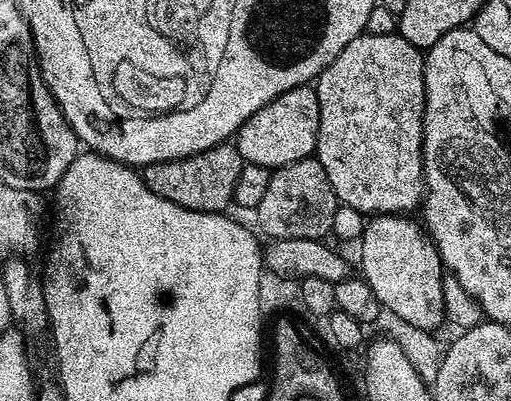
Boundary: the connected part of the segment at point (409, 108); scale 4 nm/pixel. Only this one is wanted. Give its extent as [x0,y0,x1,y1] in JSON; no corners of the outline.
[315,34,425,214]

